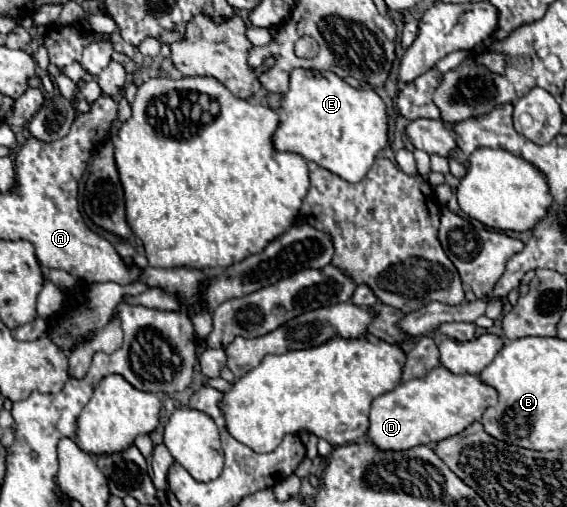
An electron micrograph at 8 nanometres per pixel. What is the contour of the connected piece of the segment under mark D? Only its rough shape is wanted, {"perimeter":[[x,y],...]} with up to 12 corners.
{"perimeter":[[434,367],[374,399],[380,451],[436,445],[496,405],[478,377]]}

